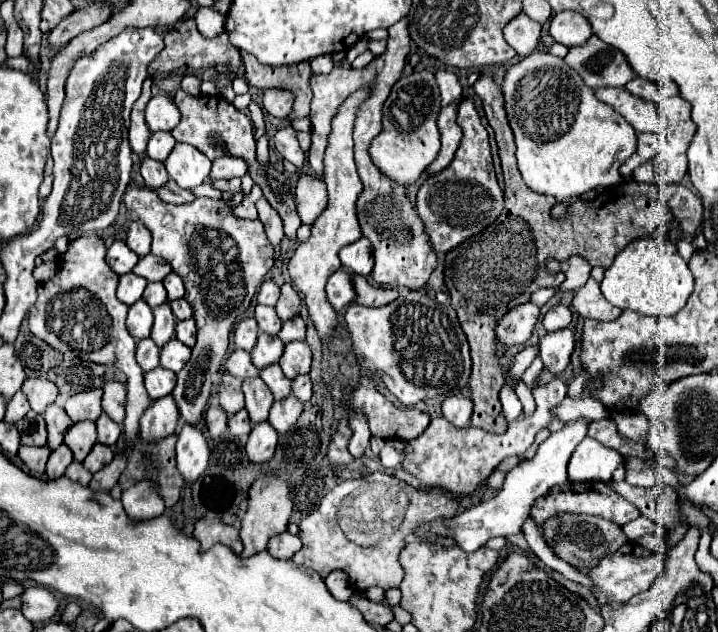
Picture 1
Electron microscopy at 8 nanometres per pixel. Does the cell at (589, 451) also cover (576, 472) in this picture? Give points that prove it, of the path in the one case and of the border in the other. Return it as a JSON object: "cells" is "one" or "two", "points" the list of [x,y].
{"cells":"one","points":[[587,463]]}

